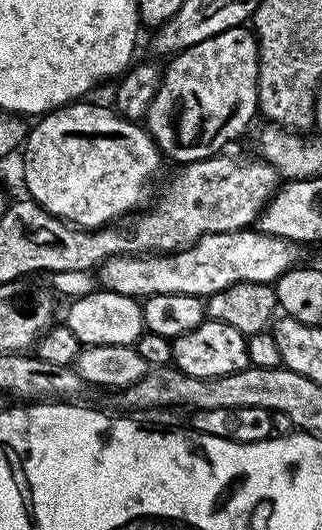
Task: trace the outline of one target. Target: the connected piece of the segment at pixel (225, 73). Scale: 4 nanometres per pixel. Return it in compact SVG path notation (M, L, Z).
M239 26L230 28L227 32L216 34L212 38L208 38L204 42L200 42L196 46L192 46L188 50L179 52L177 56L169 61L168 66L165 65L162 72L162 84L156 92L151 105L146 110L144 119L144 127L149 132L150 137L154 139L154 143L158 145L158 151L162 153L167 161L175 160L178 166L185 166L190 163L195 163L197 160L208 159L211 156L217 156L223 151L222 148L229 140L234 140L250 123L253 122L254 116L259 115L258 110L258 38L254 35L249 27Z

